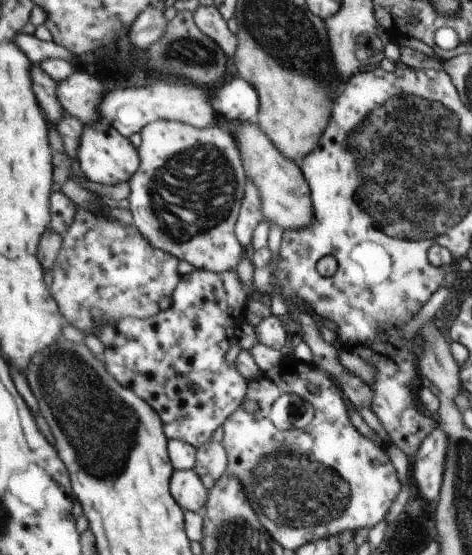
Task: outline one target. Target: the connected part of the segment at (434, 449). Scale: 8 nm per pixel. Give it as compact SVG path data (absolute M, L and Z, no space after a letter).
M436 428L428 435L412 464L412 478L419 486L420 496L429 502L438 503L443 488L449 434L442 428Z

